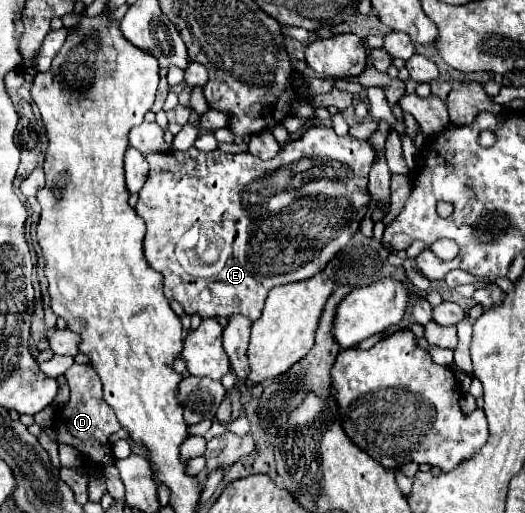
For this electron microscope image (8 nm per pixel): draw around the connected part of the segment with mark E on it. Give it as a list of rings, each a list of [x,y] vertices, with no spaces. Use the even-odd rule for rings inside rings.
[[[308,127],[300,139],[286,143],[282,147],[280,155],[276,159],[270,159],[270,161],[262,161],[262,159],[258,159],[258,157],[254,157],[250,153],[236,153],[236,155],[222,153],[220,149],[216,149],[212,153],[202,153],[202,151],[194,149],[194,147],[190,147],[188,151],[170,151],[170,153],[164,153],[164,155],[152,153],[146,159],[150,163],[150,173],[148,173],[148,179],[146,179],[144,187],[138,193],[140,199],[136,203],[136,213],[146,221],[144,257],[146,257],[148,265],[154,271],[162,273],[162,277],[164,277],[164,295],[168,299],[176,299],[184,307],[184,311],[188,315],[200,313],[206,319],[206,317],[216,317],[216,315],[230,317],[232,313],[242,313],[248,319],[256,321],[260,317],[260,313],[262,313],[266,295],[268,295],[268,291],[272,287],[294,283],[294,281],[304,281],[304,279],[314,277],[350,241],[350,233],[354,235],[358,231],[360,221],[364,219],[364,215],[368,211],[368,205],[370,205],[370,197],[368,197],[368,173],[370,173],[370,167],[378,159],[378,151],[368,141],[360,141],[360,139],[350,137],[350,135],[338,137],[334,133],[334,129],[328,129],[328,127]],[[292,151],[302,151],[302,177],[300,177],[300,173],[294,175],[296,171],[300,171],[300,169],[294,169],[294,167],[300,167],[300,165],[294,165],[292,157],[288,157],[288,155],[292,155]],[[332,163],[340,163],[340,167],[332,169],[330,167]]]

